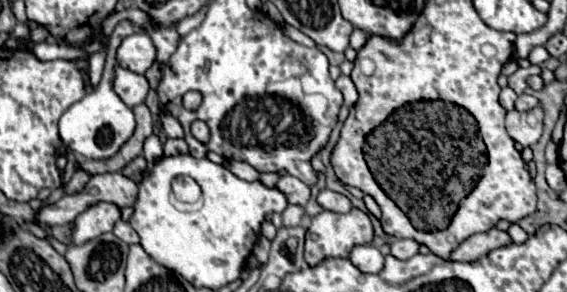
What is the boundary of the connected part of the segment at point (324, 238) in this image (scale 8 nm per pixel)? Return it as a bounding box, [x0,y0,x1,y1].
[304,208,374,266]

